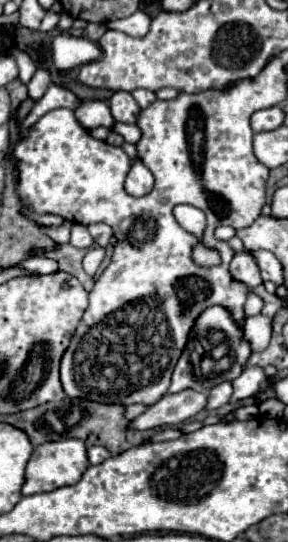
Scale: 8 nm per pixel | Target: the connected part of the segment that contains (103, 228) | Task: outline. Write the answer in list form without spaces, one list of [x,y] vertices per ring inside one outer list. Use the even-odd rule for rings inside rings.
[[[94,223],[94,225],[88,225],[88,231],[90,231],[90,235],[94,237],[94,241],[100,247],[106,247],[110,243],[110,237],[112,237],[110,225],[106,225],[106,223]]]

